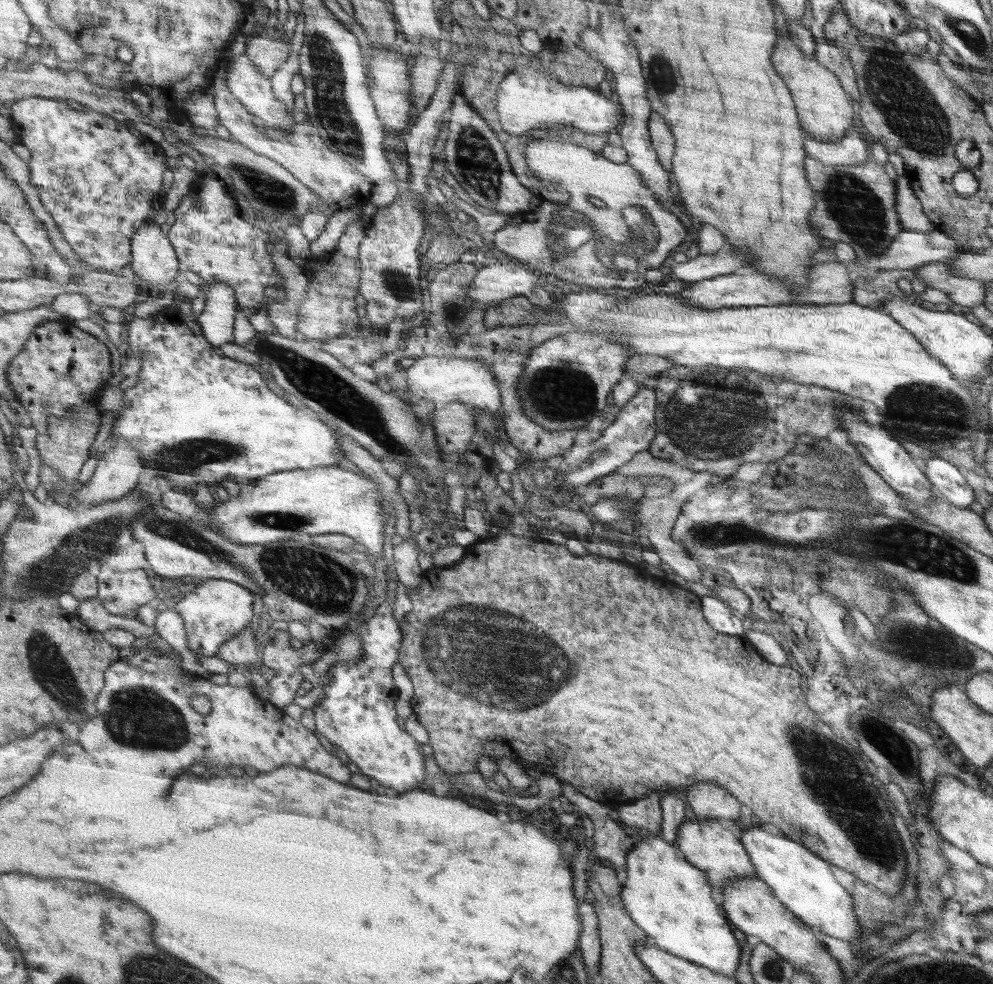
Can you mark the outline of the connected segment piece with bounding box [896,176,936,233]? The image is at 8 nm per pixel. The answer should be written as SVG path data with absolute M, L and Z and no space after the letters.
M906 176L896 180L896 211L903 230L927 233L936 230L934 222L923 211L922 202L915 195L914 187Z

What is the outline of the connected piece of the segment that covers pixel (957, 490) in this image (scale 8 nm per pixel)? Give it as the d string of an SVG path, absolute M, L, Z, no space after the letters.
M935 457L927 459L923 471L936 493L958 508L969 509L970 504L977 501L974 490L965 481L964 472L956 464Z

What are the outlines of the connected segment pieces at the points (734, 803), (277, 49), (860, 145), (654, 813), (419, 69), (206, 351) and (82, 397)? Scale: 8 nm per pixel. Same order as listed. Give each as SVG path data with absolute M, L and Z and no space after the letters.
M714 784L688 786L686 798L697 818L710 818L731 826L740 816L742 806L736 796L724 792L724 788L716 788Z
M268 36L247 40L245 55L266 76L271 77L276 69L287 61L291 46L285 40L272 40Z
M848 130L838 142L820 142L808 138L808 152L812 152L812 158L828 166L858 166L866 162L869 148L860 138L859 130Z
M648 792L642 800L621 804L618 809L619 822L622 825L634 826L646 830L649 836L661 836L662 809L660 808L661 792Z
M423 39L420 53L412 66L412 104L416 106L418 116L429 106L438 85L442 65L444 62L438 56L438 51L433 48L433 43L429 39Z
M206 289L201 290L201 292L198 294L198 296L194 299L193 303L193 318L192 320L188 320L186 318L180 317L178 312L169 307L164 307L160 312L157 312L154 316L150 316L148 318L134 318L134 320L127 326L126 332L128 334L129 338L129 352L131 353L131 356L135 356L136 358L140 358L142 360L142 370L139 374L139 380L136 386L127 389L126 390L126 406L124 406L124 410L118 410L116 415L116 422L114 422L114 426L112 426L112 435L111 439L109 439L109 444L103 451L105 451L109 446L112 446L114 448L122 448L124 445L132 445L133 448L136 448L141 452L141 456L143 456L143 460L147 463L147 469L148 472L154 475L156 478L162 477L168 480L170 478L170 482L174 485L175 489L179 489L180 491L184 491L186 487L189 487L190 485L198 485L198 483L206 482L208 485L208 482L222 482L224 480L224 476L226 476L226 480L228 478L234 478L233 481L236 481L240 484L253 484L255 483L260 477L264 477L267 475L272 475L278 472L282 471L292 471L297 469L314 469L319 467L340 467L340 461L342 458L346 457L345 452L343 452L343 448L341 448L340 443L338 443L338 435L336 435L337 428L335 426L332 426L328 424L328 422L322 420L322 417L318 413L312 410L298 410L298 408L294 408L286 398L280 398L280 391L278 391L273 385L270 384L270 382L267 380L265 376L262 375L262 371L257 369L257 367L251 365L251 364L245 364L244 362L240 362L238 360L235 360L234 358L229 358L228 356L218 354L216 350L214 350L214 347L216 347L210 340L206 338L206 334L204 330L202 330L202 324L200 324L200 316L202 316L202 313L205 311L206 302L208 302L208 293L206 293Z
M69 319L46 322L38 326L26 350L10 364L10 383L22 406L33 419L40 434L50 430L50 412L58 418L66 418L74 408L82 404L96 404L99 392L106 392L114 378L113 354L99 337L82 331Z

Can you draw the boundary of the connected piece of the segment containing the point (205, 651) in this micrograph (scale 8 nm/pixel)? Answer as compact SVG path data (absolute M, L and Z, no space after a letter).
M207 579L200 582L194 592L182 593L182 600L175 609L186 620L191 649L196 654L216 656L228 640L244 632L253 617L252 602L253 595L246 588L226 579Z

